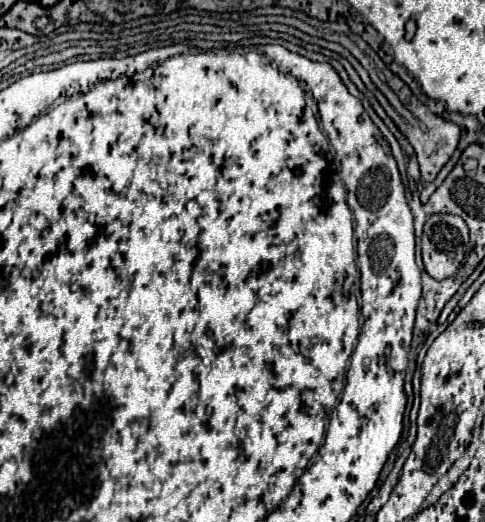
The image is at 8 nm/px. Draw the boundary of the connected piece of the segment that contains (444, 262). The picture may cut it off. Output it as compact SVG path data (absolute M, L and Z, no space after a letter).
M431 215L423 227L421 253L425 271L433 279L447 279L455 275L465 257L469 243L469 231L457 215Z

